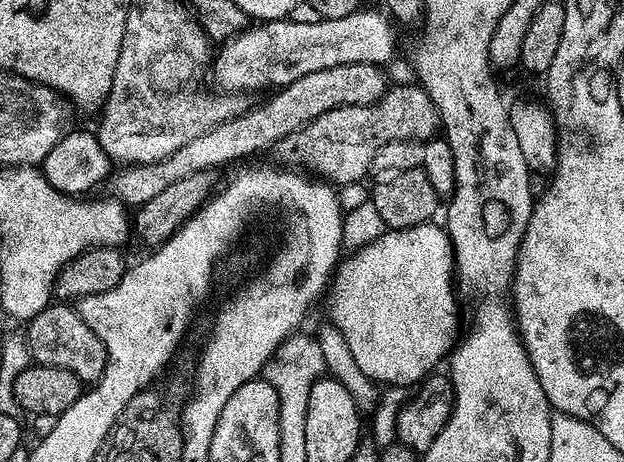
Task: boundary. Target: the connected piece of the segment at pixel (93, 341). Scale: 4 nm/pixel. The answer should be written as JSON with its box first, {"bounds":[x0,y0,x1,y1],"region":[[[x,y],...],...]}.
{"bounds":[26,302,108,382],"region":[[[53,302],[37,316],[27,321],[26,339],[28,355],[35,363],[58,366],[58,370],[70,370],[81,382],[95,382],[108,365],[108,351],[102,346],[98,334],[82,322],[79,311],[64,302]]]}

